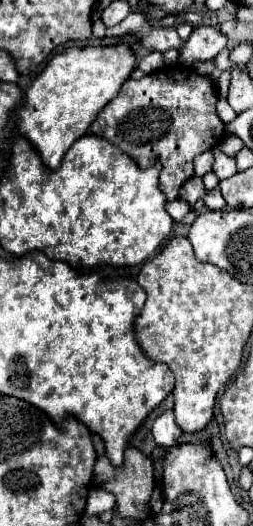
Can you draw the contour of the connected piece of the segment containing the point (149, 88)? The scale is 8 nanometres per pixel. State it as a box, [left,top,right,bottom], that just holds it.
[89,67,223,201]

